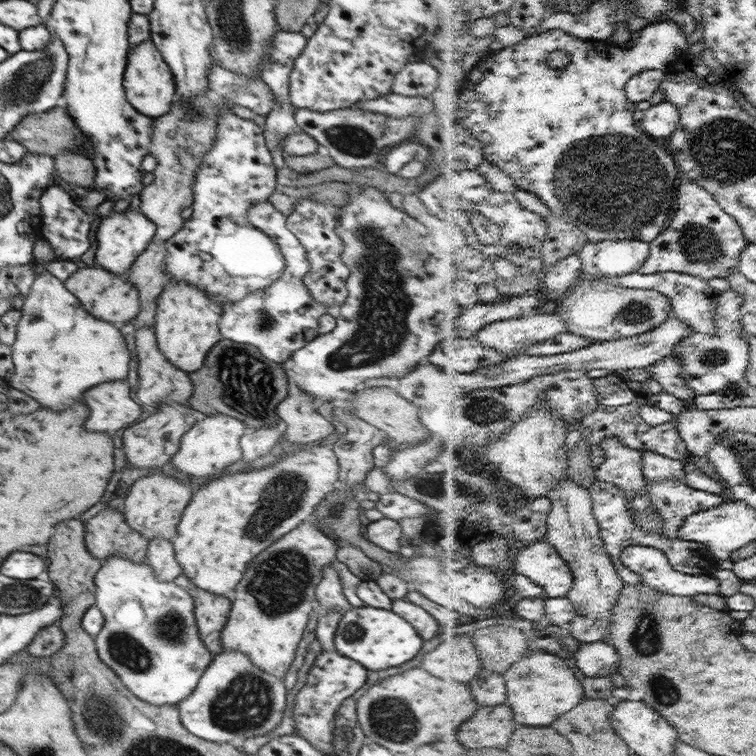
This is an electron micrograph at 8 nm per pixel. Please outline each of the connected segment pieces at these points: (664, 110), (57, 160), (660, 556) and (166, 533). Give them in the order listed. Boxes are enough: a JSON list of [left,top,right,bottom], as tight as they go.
[[642,100,681,136],[53,151,96,191],[623,545,723,597],[122,472,192,541]]

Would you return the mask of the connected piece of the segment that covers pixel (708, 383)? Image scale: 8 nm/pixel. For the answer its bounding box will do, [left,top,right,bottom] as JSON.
[674,287,752,397]

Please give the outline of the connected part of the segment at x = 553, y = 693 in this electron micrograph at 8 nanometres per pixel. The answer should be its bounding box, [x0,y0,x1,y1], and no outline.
[506,648,586,726]

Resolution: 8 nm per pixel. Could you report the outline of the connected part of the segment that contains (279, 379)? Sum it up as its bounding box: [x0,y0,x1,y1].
[188,339,290,430]

